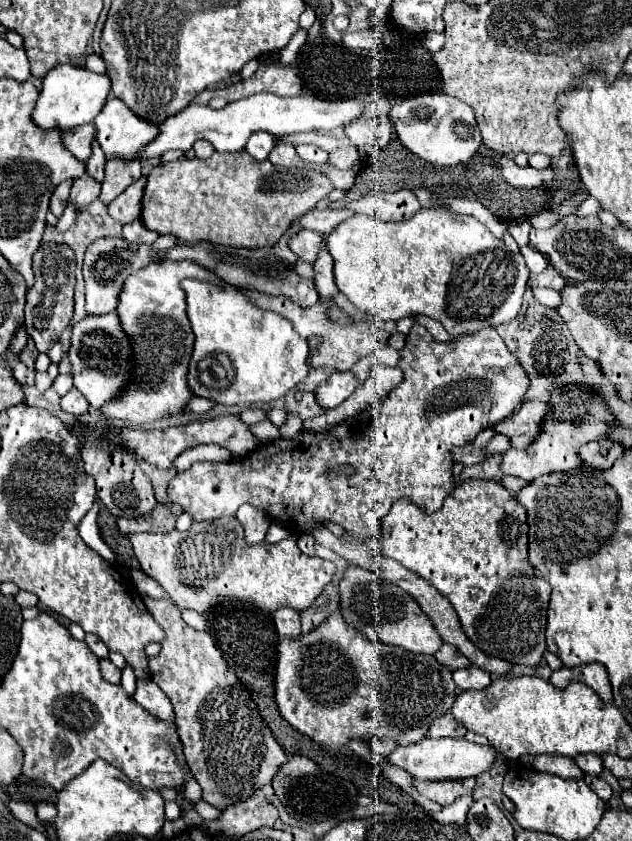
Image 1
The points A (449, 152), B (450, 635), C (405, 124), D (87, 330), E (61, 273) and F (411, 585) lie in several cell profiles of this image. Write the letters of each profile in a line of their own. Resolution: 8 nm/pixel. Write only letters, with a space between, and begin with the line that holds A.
A C
B F
D
E

